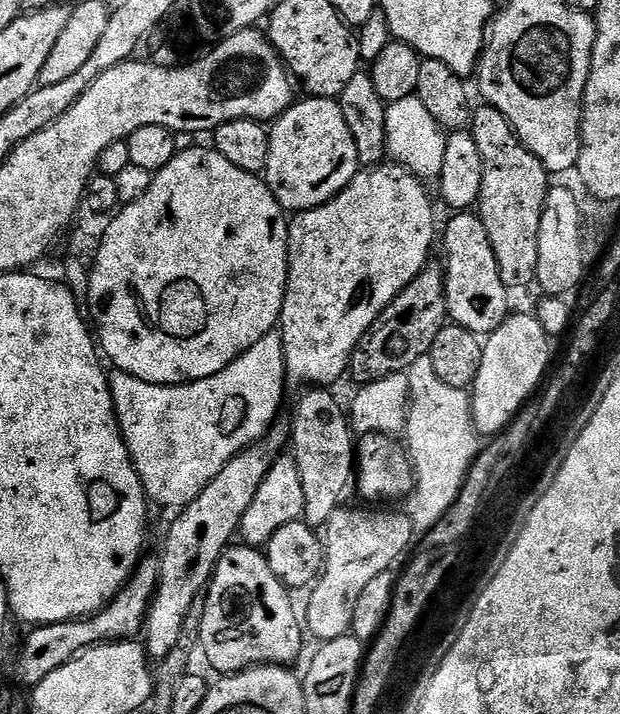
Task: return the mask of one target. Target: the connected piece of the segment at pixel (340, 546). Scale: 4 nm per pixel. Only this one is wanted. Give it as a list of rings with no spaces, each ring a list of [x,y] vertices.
[[[341,506],[322,529],[324,571],[311,589],[306,626],[319,641],[333,640],[351,631],[354,607],[371,579],[391,571],[394,562],[415,539],[411,515],[394,510],[364,510]]]

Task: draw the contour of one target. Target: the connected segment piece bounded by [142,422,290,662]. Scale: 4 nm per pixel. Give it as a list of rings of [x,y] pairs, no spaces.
[[[283,422],[273,424],[259,444],[239,452],[230,462],[226,462],[218,478],[214,478],[210,486],[194,498],[194,502],[175,513],[176,521],[164,536],[164,553],[158,556],[160,580],[156,583],[156,592],[152,596],[152,605],[148,607],[142,633],[144,650],[153,661],[165,660],[175,647],[182,644],[186,616],[207,589],[221,554],[237,539],[242,514],[246,514],[250,502],[254,502],[258,486],[262,486],[266,474],[270,474],[270,466],[289,444],[289,425]]]

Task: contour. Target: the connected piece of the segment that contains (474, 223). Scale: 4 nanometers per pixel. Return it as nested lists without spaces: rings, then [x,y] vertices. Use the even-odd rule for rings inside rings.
[[[460,210],[448,225],[443,225],[444,252],[448,255],[446,263],[446,283],[444,296],[448,299],[448,315],[451,323],[475,332],[480,338],[498,330],[502,322],[510,315],[508,296],[510,290],[502,282],[486,226],[479,215],[468,210]]]

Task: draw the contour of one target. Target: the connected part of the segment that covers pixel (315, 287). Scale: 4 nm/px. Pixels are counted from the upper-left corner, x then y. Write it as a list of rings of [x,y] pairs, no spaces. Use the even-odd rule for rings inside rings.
[[[381,162],[375,166],[365,167],[356,173],[344,188],[333,200],[318,206],[314,210],[295,213],[291,217],[288,226],[288,289],[286,298],[282,302],[282,314],[278,331],[284,343],[284,375],[287,383],[296,387],[296,390],[305,386],[332,386],[336,384],[348,372],[348,363],[352,360],[352,352],[360,345],[360,340],[372,329],[372,323],[380,317],[394,302],[394,298],[405,288],[414,282],[417,274],[429,263],[432,252],[432,239],[437,239],[438,224],[436,228],[436,216],[432,213],[432,200],[428,197],[425,181],[412,172],[407,172],[403,166],[395,162]]]

